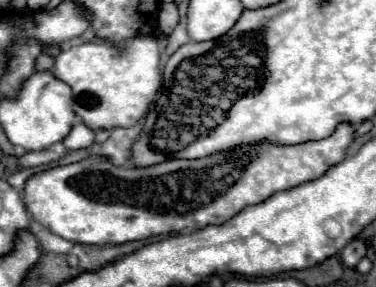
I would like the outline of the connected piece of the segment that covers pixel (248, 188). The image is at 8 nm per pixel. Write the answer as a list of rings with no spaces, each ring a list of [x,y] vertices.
[[[340,123],[330,137],[320,141],[298,145],[264,141],[192,161],[172,159],[150,167],[118,167],[108,157],[92,155],[78,163],[34,173],[22,189],[22,199],[34,221],[66,241],[118,245],[182,229],[194,231],[206,225],[222,225],[246,205],[262,203],[278,191],[322,177],[330,165],[346,157],[352,141],[354,127]]]

